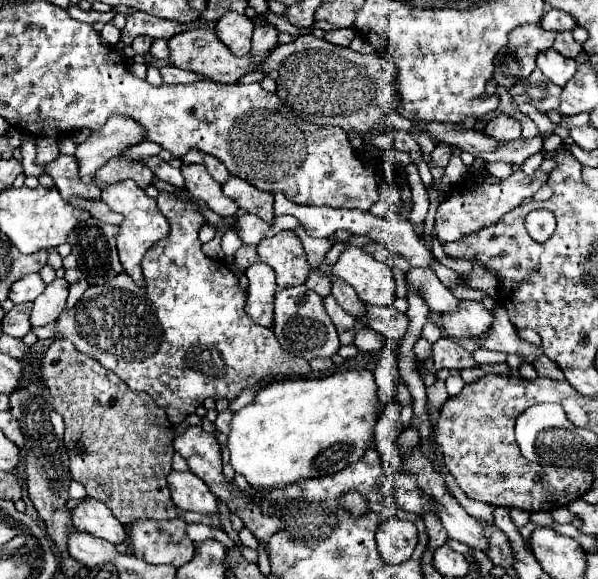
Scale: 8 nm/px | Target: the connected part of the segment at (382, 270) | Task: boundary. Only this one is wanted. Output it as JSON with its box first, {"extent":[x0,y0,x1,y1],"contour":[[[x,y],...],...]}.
{"extent":[333,248,395,306],"contour":[[[345,248],[333,266],[333,274],[353,286],[357,296],[369,306],[393,306],[395,302],[395,278],[391,268],[363,252],[363,248]]]}

